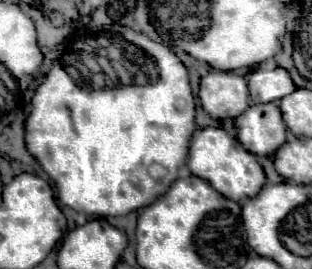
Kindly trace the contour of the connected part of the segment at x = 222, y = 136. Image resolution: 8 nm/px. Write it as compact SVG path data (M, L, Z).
M206 127L206 129L196 129L190 141L190 157L188 157L188 167L192 175L202 177L218 189L224 197L230 197L232 201L242 201L248 197L254 197L258 189L266 183L266 175L262 165L258 163L258 157L250 151L246 151L236 137L226 133L220 127Z

